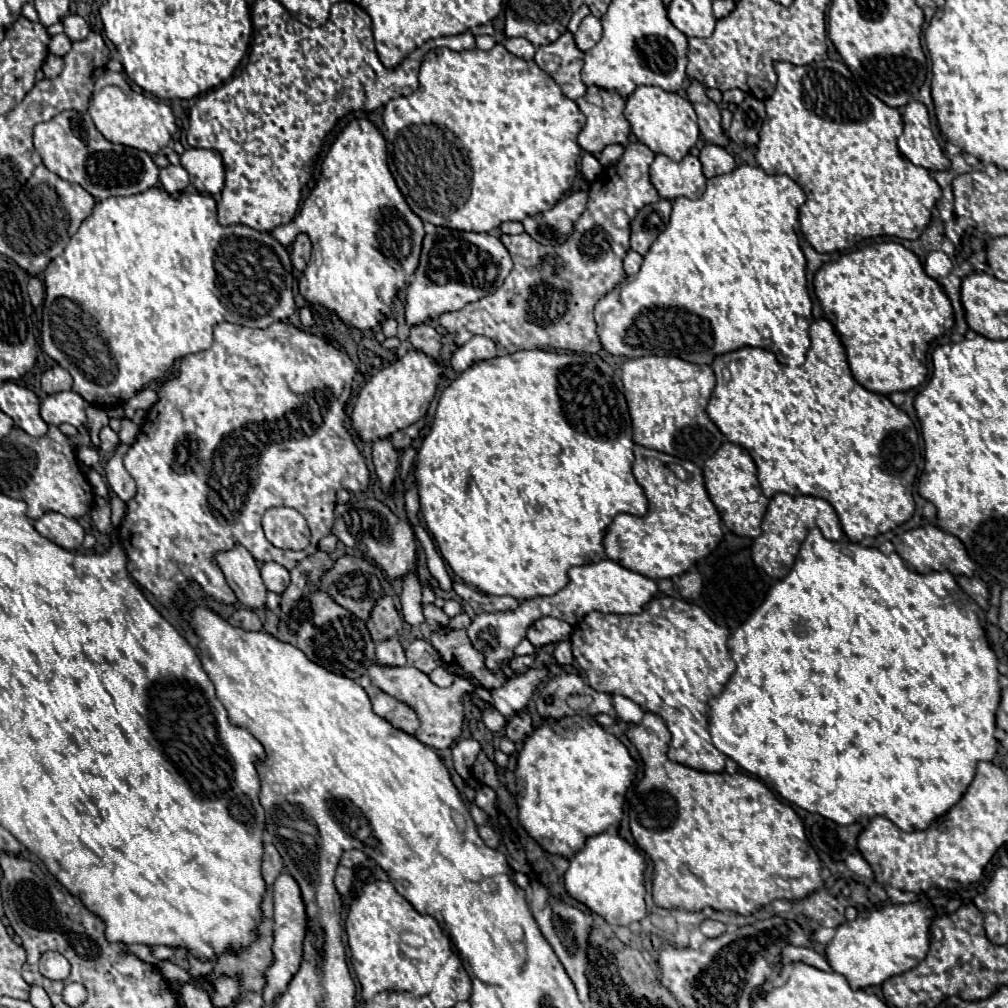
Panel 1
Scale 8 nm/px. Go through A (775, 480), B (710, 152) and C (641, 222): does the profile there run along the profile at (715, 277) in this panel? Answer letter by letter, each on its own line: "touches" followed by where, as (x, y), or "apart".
A: touches (739, 349)
B: touches (722, 173)
C: touches (661, 231)

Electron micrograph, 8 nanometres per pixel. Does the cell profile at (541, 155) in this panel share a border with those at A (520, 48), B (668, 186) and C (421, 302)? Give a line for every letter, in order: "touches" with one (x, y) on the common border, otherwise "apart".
A: touches (516, 55)
B: apart
C: touches (464, 230)

